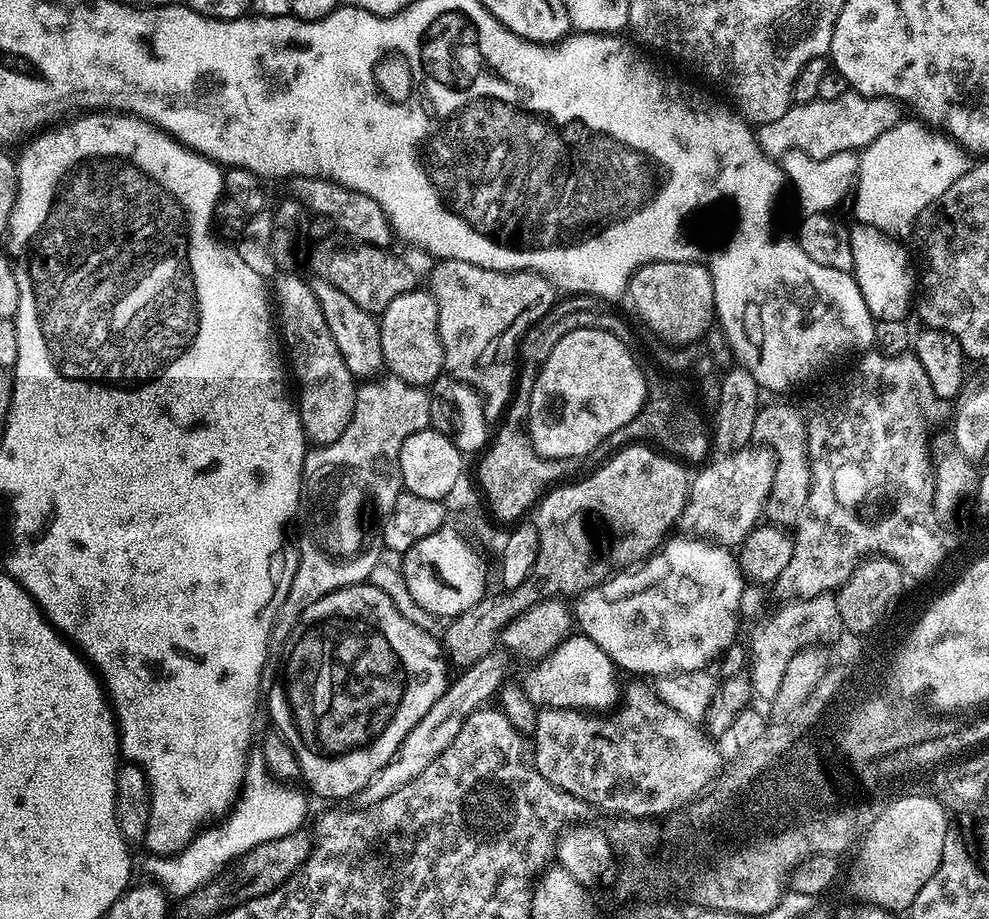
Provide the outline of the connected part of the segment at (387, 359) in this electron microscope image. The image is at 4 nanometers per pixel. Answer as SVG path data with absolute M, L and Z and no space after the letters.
M413 290L398 294L384 312L379 313L382 358L391 375L421 386L430 386L444 372L444 351L438 334L438 306L431 291Z

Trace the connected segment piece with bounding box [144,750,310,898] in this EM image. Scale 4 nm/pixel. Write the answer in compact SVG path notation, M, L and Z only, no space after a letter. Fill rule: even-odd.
M260 750L249 751L247 763L244 766L244 782L238 793L238 803L235 807L219 822L197 831L192 840L179 852L170 856L149 855L147 857L148 861L144 864L145 870L152 875L149 877L159 884L169 897L191 896L205 884L212 883L229 865L239 861L240 857L246 855L250 849L290 834L288 828L292 828L296 820L302 820L300 816L303 816L306 821L309 819L310 806L307 795L300 791L298 795L292 796L296 790L295 787L281 786L272 778L264 780L267 775L268 772L260 772ZM292 812L300 812L300 816L292 816Z

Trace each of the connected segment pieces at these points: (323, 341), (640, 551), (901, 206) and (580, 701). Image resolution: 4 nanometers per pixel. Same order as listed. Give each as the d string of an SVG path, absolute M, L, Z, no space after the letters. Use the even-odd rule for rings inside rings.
M295 271L280 272L275 277L274 308L278 313L278 332L286 356L288 352L292 368L296 371L296 380L300 383L298 407L302 430L313 445L319 446L338 442L338 438L342 438L342 430L350 426L358 380L350 374L350 370L346 370L346 361L330 335L330 326L326 326L326 317L322 315L322 306L318 306L318 298L314 298L311 283L296 275L300 274Z
M631 443L620 448L595 470L589 471L584 476L585 480L580 480L577 484L564 482L553 487L534 509L534 523L540 543L534 570L530 570L522 586L500 590L497 596L485 595L484 599L470 606L470 610L451 617L442 633L443 655L451 663L453 660L458 666L457 669L469 668L483 656L493 655L492 647L501 639L502 630L507 629L510 621L530 610L539 600L552 602L555 601L555 596L575 598L590 588L603 585L603 580L615 568L624 568L627 564L636 566L647 561L665 543L669 535L667 532L679 525L680 515L688 501L690 483L690 472L683 466L685 467L679 459L647 443Z
M901 119L899 124L886 130L886 134L865 146L858 156L854 185L855 219L897 238L904 238L907 232L909 235L922 210L950 190L970 166L969 155L960 145L939 131L912 120Z
M575 634L576 636L572 636L569 640L560 643L557 643L555 650L549 656L545 656L543 660L539 661L535 666L529 667L532 668L528 672L528 677L523 677L522 683L528 692L528 697L530 698L530 702L534 702L537 706L537 709L541 708L578 708L581 712L586 712L589 714L604 714L607 708L609 710L615 709L617 707L618 701L622 696L622 684L619 684L616 681L616 675L618 675L618 669L615 664L613 664L612 659L607 656L607 654L600 649L598 645L588 636L583 634Z

